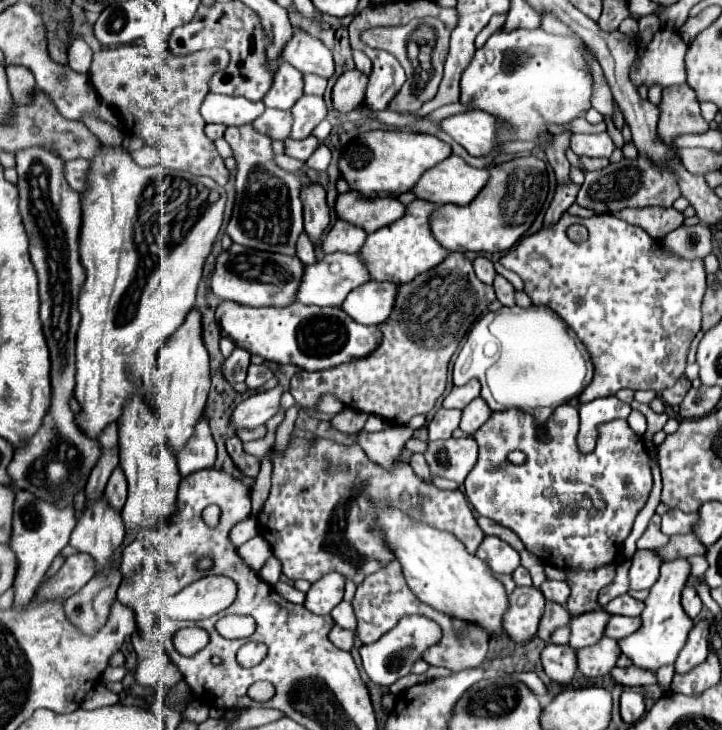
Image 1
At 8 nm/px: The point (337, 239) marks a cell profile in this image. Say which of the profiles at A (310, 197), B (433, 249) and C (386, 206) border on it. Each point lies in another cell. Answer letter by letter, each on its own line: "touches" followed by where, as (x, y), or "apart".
A: touches (324, 233)
B: touches (363, 243)
C: touches (354, 225)

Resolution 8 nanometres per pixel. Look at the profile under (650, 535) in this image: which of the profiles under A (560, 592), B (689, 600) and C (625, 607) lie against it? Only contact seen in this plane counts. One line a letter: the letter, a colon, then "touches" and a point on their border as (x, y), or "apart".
A: apart
B: apart
C: apart

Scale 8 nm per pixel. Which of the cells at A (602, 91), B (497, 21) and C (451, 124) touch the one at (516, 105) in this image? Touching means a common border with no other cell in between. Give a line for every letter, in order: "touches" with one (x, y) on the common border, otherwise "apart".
A: touches (592, 81)
B: touches (487, 39)
C: touches (494, 119)

